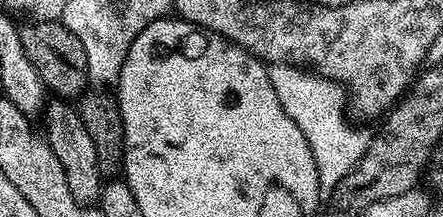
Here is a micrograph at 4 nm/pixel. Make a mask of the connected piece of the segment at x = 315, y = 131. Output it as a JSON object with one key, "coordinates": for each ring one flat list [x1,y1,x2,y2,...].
{"coordinates":[[295,64,272,65,267,75,273,84,273,92,277,92,277,100,281,100,281,108,289,120,301,128,301,136,305,136,313,152,320,191,333,191,342,178,362,160,369,137,368,131,358,130,347,119,349,99,346,89,333,80]]}

